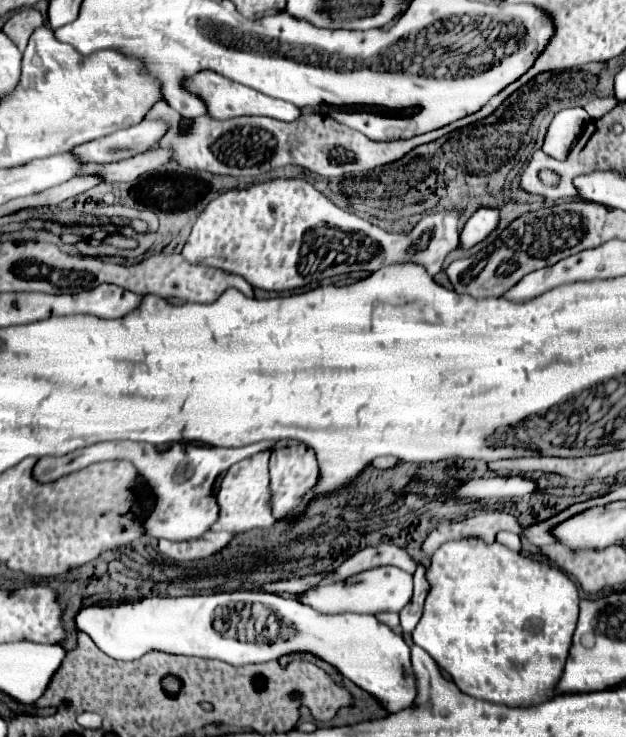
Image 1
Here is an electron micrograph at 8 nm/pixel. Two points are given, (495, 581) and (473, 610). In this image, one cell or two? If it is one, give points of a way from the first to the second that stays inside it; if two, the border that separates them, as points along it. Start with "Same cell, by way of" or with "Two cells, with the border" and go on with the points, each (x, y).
Same cell, by way of (480, 587), (471, 605)

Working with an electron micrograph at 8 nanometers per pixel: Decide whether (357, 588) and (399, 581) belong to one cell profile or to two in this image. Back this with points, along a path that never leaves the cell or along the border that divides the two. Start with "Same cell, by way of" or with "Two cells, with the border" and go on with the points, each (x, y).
Same cell, by way of (378, 589)

